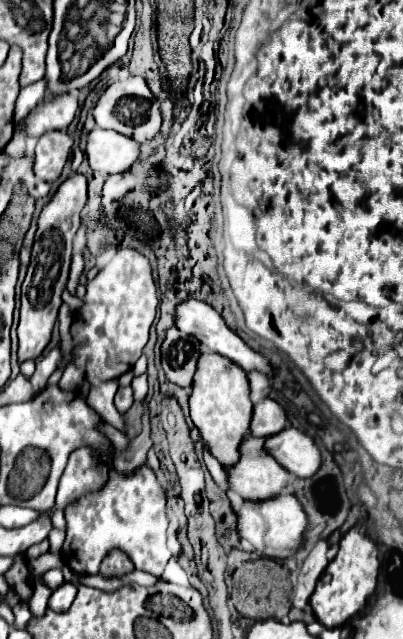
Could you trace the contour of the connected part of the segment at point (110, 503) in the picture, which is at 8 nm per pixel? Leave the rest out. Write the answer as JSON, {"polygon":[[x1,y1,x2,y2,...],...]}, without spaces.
{"polygon":[[142,466,134,476,120,476,116,470,112,470,112,478,104,490,84,496,66,508,64,514,68,530,62,548,64,562,76,574,98,574,100,562,106,558,106,554,112,550,122,550,130,556,136,570,162,576,170,552,166,544,168,520,164,506,166,502,162,498,162,488,156,474,148,466]]}

